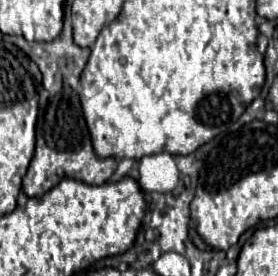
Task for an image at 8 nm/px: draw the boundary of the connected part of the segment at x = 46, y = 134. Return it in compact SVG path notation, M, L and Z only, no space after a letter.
M64 88L42 106L36 124L36 152L30 162L30 168L24 176L22 190L28 198L40 198L52 186L56 186L64 176L86 182L86 184L104 184L116 168L114 158L96 158L90 142L90 134L80 110L78 94L72 88Z

